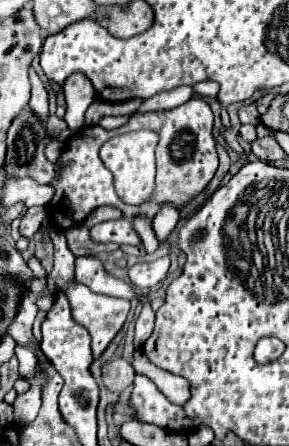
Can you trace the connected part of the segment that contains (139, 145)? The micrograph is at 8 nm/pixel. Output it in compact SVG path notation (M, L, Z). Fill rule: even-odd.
M133 131L121 137L109 139L99 155L105 163L105 167L115 175L115 189L117 195L131 205L137 205L141 201L147 201L153 193L155 185L155 145L157 145L157 133L155 131Z

